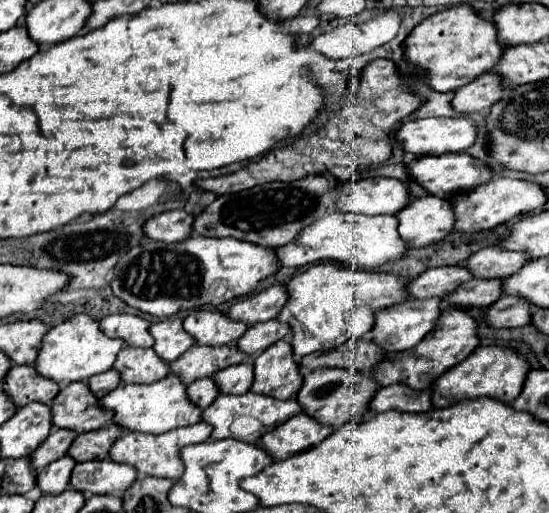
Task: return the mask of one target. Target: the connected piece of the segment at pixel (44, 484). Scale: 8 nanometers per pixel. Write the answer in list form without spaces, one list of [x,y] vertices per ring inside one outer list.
[[[63,456],[63,458],[47,464],[45,468],[41,468],[37,472],[37,486],[41,488],[41,494],[57,496],[57,494],[65,492],[73,466],[75,466],[75,460],[67,460],[67,456]]]

